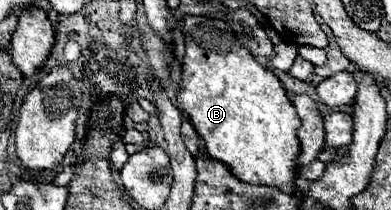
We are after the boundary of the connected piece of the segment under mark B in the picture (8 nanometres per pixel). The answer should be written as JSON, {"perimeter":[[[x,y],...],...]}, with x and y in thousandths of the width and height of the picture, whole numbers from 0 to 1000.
{"perimeter":[[[471,76],[465,143],[476,257],[465,286],[455,486],[460,524],[481,543],[491,600],[517,638],[537,752],[578,781],[619,867],[701,886],[731,924],[752,924],[757,752],[767,733],[757,619],[767,562],[721,390],[614,219],[573,95]]]}

